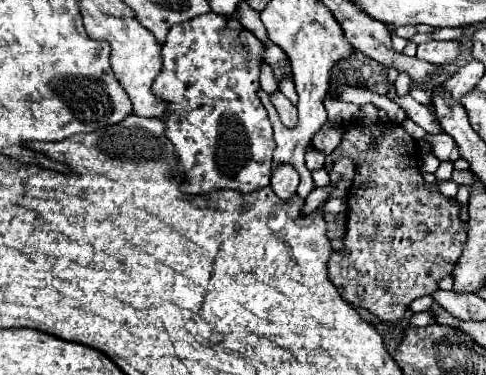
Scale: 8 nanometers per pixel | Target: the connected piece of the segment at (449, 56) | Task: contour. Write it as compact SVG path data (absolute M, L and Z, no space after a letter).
M429 41L417 47L417 57L429 63L455 63L463 53L463 45L459 41Z

